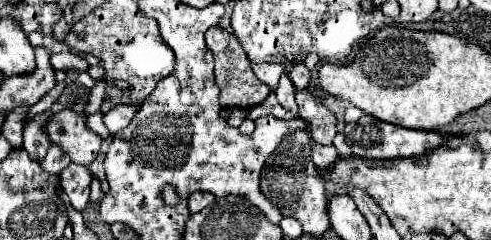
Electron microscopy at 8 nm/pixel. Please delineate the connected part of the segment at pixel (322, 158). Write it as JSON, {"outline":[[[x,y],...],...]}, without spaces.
{"outline":[[[312,144],[312,162],[316,166],[326,166],[330,160],[338,158],[340,154],[336,152],[336,148],[330,144],[330,146],[318,146],[318,144]]]}

